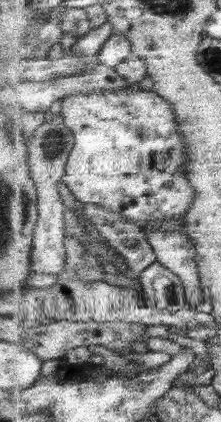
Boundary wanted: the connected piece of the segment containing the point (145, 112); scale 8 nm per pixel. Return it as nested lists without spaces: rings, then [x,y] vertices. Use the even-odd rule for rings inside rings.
[[[136,89],[111,92],[102,90],[90,94],[78,93],[62,100],[63,122],[74,132],[76,144],[68,163],[63,182],[83,204],[98,204],[116,212],[140,227],[150,222],[180,219],[194,203],[196,192],[186,178],[186,142],[178,130],[178,122],[168,100],[156,92]]]

